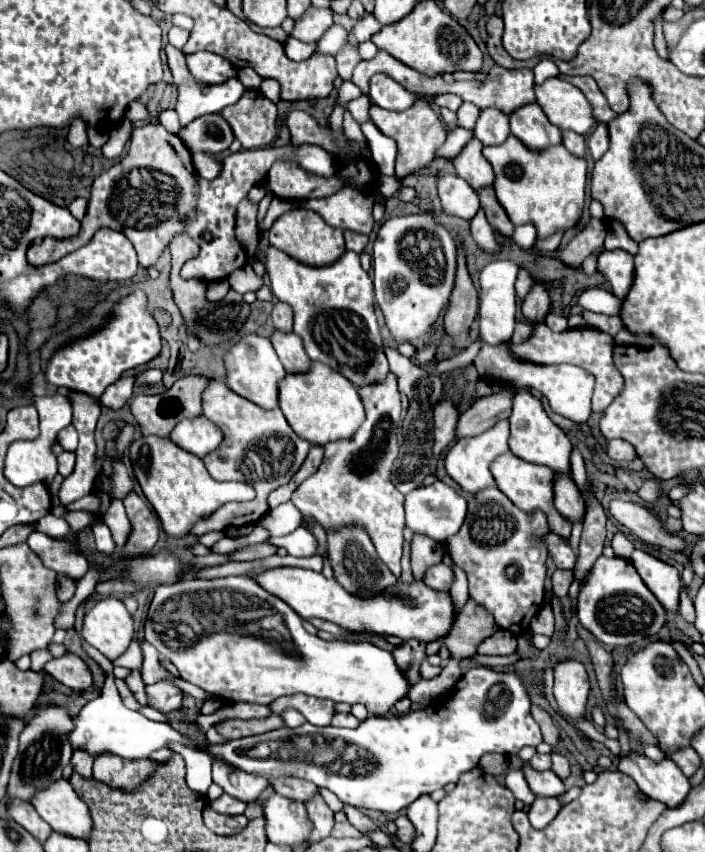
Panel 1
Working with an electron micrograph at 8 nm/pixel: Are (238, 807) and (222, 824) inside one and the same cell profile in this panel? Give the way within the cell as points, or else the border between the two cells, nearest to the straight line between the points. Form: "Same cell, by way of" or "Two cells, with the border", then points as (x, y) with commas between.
Two cells, with the border (208, 805), (212, 809), (214, 809), (215, 812), (221, 813), (222, 815), (232, 816), (244, 814)

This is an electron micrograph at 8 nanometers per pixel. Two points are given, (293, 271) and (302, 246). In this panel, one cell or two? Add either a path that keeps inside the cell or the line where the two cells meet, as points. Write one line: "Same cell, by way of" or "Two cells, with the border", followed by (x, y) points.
Two cells, with the border (266, 243), (273, 245), (276, 249), (281, 249), (290, 257), (296, 259), (296, 261), (311, 266), (330, 265), (330, 263), (337, 261), (347, 250)

